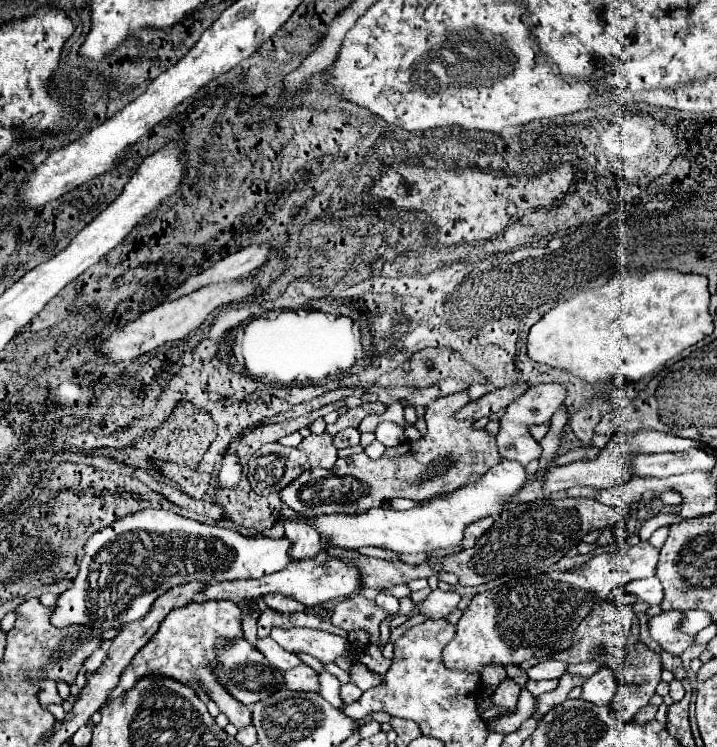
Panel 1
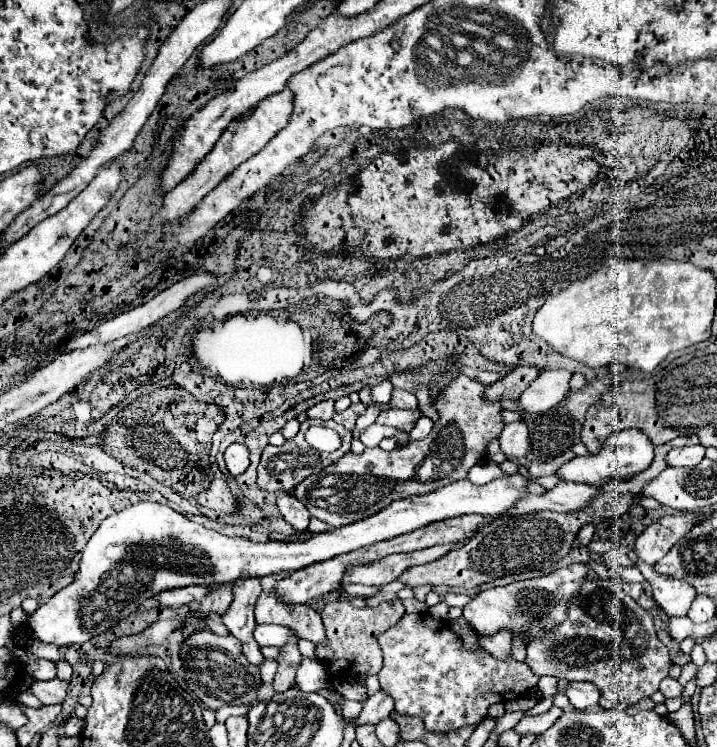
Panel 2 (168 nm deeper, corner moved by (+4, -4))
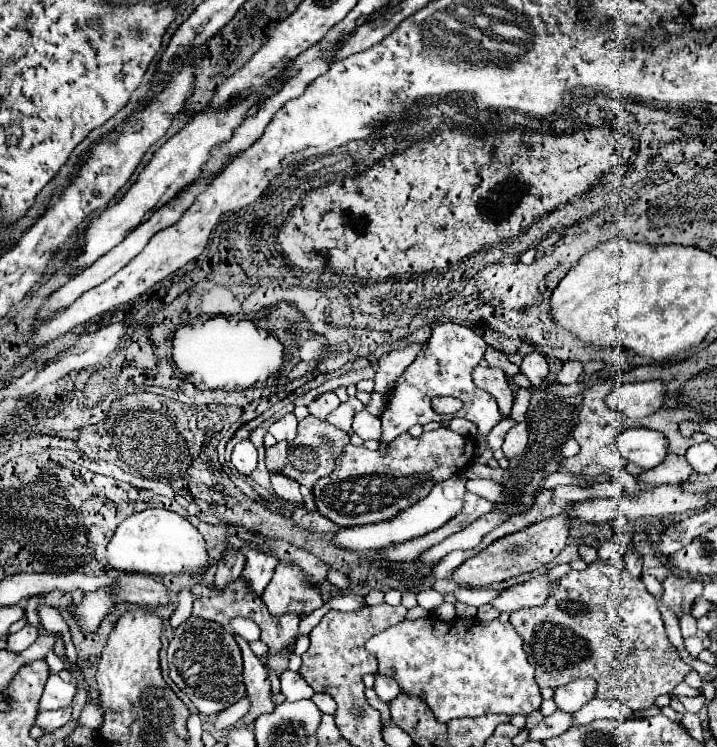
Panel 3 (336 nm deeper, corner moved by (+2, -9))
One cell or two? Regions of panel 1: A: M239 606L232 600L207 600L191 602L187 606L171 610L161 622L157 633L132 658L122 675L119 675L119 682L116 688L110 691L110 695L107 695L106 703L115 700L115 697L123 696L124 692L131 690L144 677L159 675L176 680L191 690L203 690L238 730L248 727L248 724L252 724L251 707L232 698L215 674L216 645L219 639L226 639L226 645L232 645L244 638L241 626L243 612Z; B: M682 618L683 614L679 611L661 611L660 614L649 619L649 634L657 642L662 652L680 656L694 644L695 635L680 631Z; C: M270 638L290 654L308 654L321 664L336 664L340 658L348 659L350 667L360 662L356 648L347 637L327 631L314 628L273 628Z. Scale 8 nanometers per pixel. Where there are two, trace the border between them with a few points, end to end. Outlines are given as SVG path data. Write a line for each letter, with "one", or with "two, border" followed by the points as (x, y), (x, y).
A: one
B: one
C: one

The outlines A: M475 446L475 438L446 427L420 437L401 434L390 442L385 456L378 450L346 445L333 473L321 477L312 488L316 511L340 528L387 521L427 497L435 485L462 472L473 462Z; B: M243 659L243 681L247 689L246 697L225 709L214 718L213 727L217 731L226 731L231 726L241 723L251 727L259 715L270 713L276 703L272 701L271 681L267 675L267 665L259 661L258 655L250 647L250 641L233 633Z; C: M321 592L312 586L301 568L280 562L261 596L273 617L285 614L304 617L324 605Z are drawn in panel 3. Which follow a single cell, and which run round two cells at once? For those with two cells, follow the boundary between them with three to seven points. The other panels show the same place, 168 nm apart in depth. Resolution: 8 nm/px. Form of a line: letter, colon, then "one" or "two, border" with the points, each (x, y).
A: one
B: two, border (245, 697), (251, 703), (248, 710), (240, 718), (240, 722)
C: one

